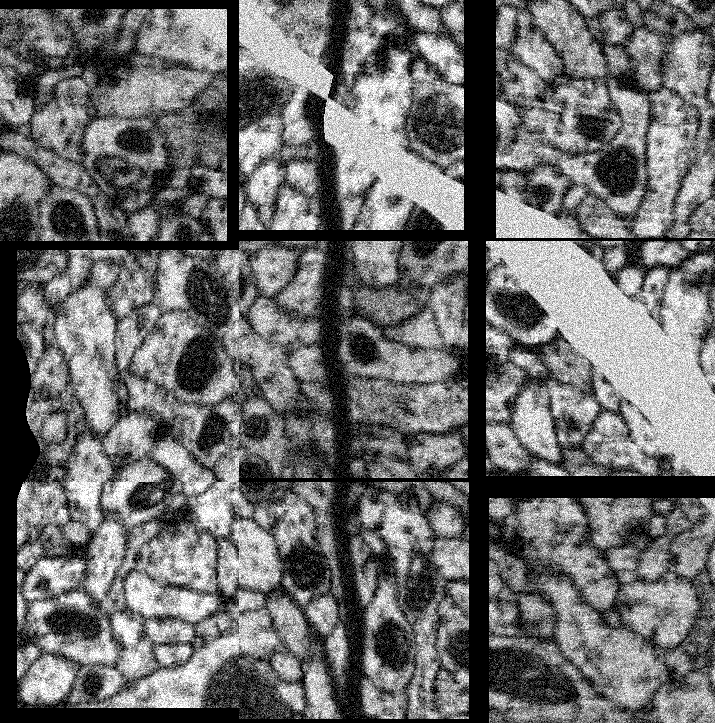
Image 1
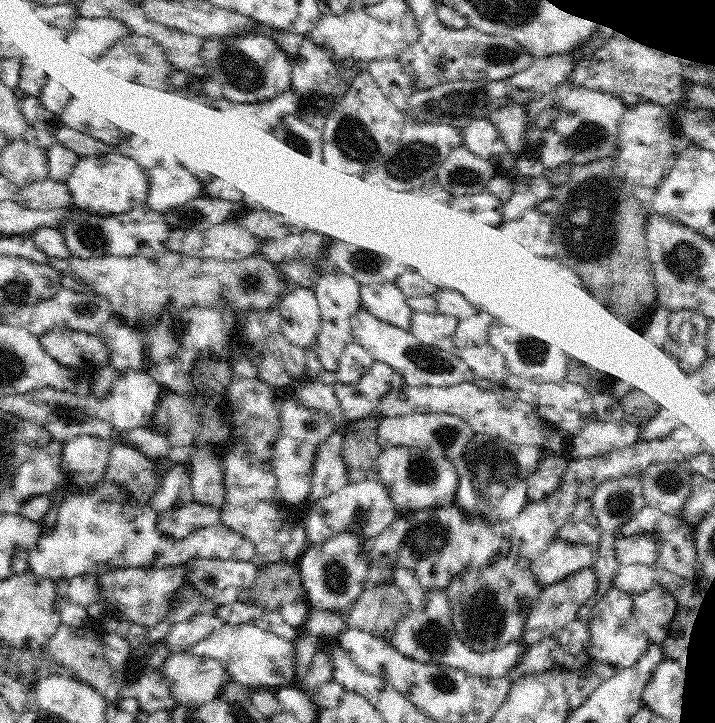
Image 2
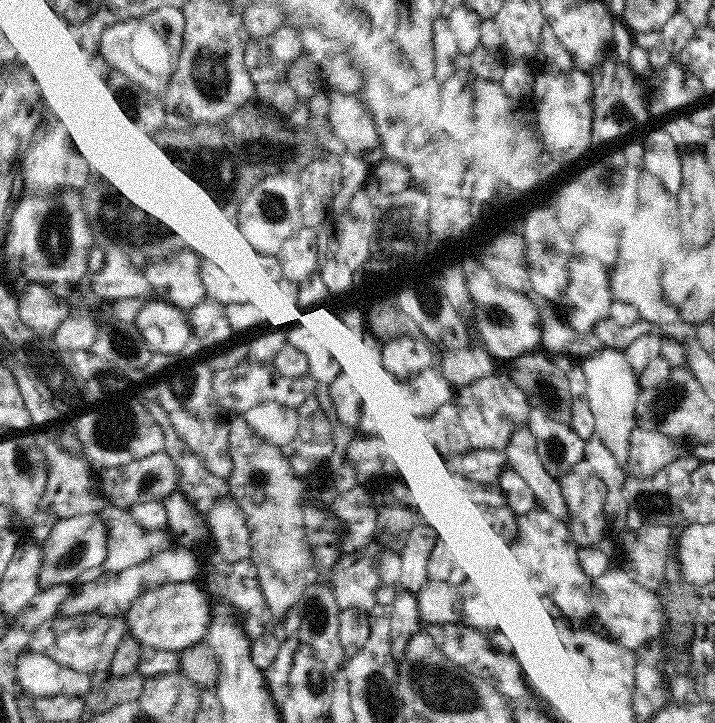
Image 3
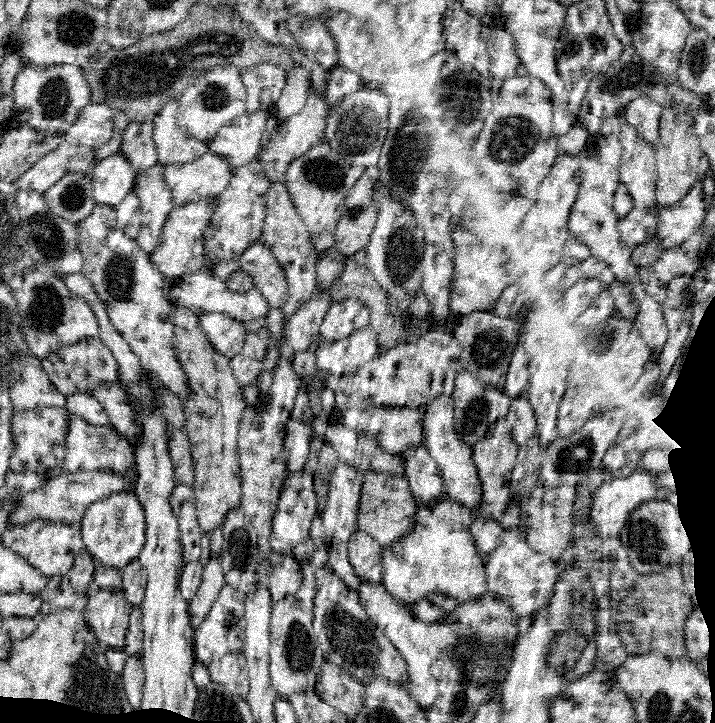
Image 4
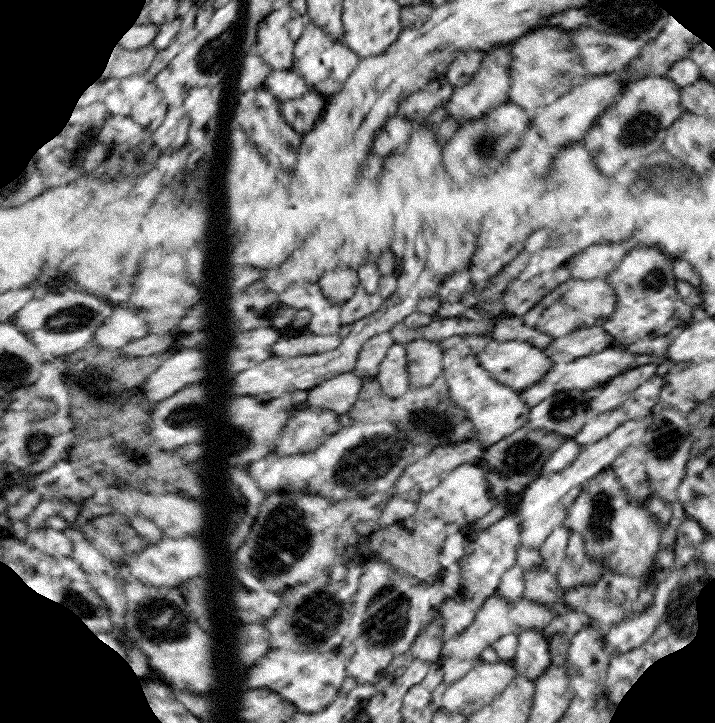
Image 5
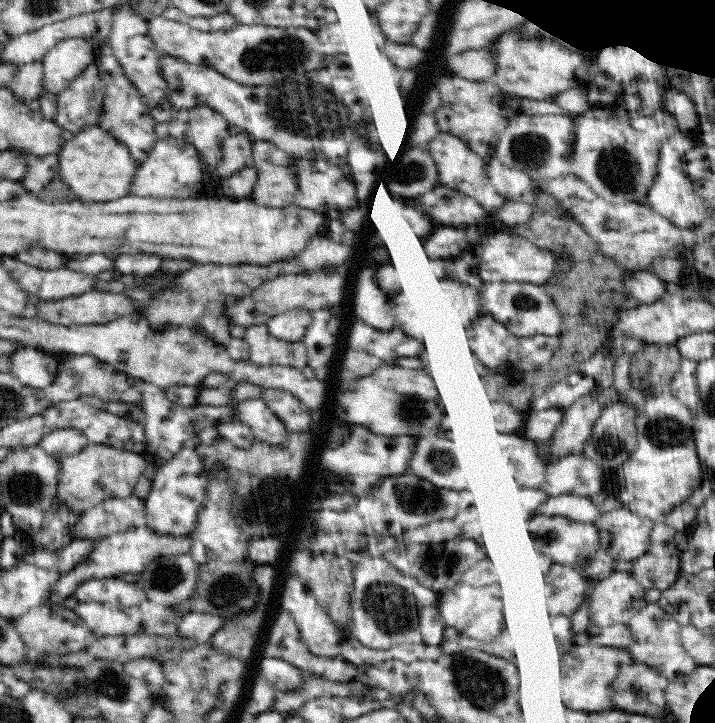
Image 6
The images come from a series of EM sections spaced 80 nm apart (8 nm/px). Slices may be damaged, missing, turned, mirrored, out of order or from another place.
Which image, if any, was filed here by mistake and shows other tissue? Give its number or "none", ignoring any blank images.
none

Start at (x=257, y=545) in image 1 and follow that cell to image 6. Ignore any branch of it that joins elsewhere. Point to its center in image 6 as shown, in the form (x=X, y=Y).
(x=96, y=168)

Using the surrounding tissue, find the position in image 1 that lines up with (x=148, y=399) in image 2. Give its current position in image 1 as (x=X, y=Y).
(x=383, y=503)

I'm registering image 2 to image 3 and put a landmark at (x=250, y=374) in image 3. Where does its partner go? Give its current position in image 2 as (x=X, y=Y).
(x=349, y=318)

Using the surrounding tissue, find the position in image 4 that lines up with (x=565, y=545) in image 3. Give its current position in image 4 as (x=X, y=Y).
(x=461, y=525)

